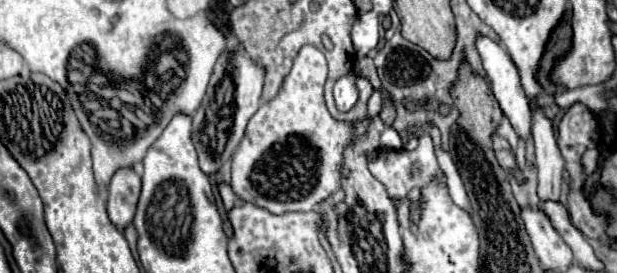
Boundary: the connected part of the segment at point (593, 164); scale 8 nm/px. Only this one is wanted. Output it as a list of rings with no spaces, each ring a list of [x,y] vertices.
[[[587,149],[585,155],[583,155],[583,165],[585,165],[585,173],[591,175],[599,169],[599,161],[601,161],[601,155],[597,149]]]

